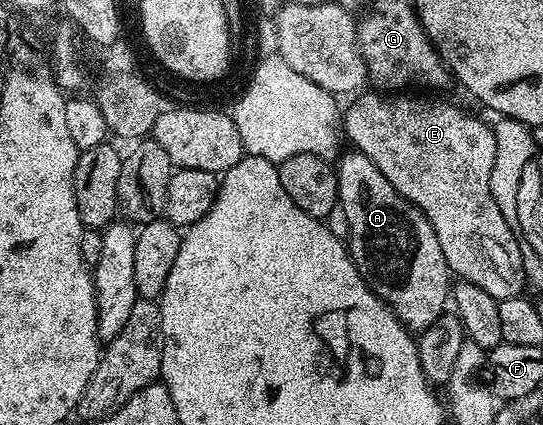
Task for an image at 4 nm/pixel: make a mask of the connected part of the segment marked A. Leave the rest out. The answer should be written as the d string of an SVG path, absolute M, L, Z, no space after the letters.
M349 150L349 153L343 156L336 161L335 171L339 210L347 214L349 257L367 282L370 293L376 296L386 309L392 310L410 332L420 334L427 326L446 315L447 305L451 300L451 273L435 230L420 209L395 190L395 186L383 176L382 170L375 166L371 158L356 150Z

